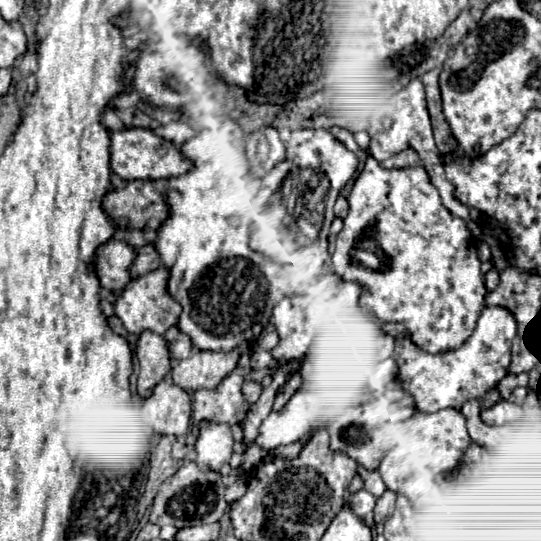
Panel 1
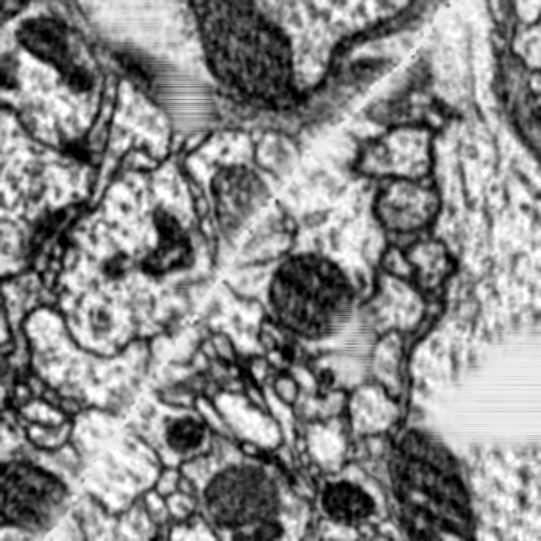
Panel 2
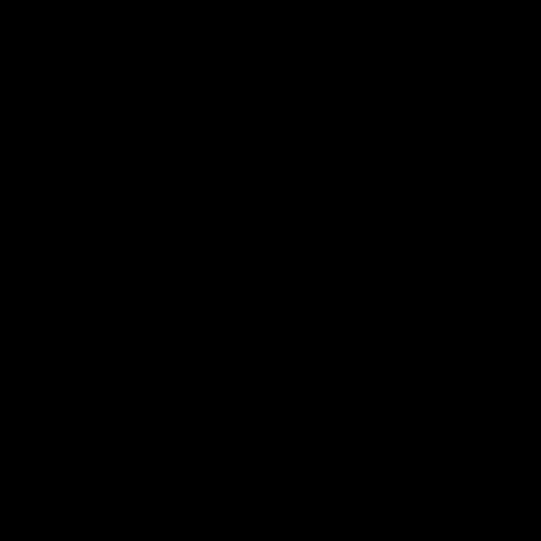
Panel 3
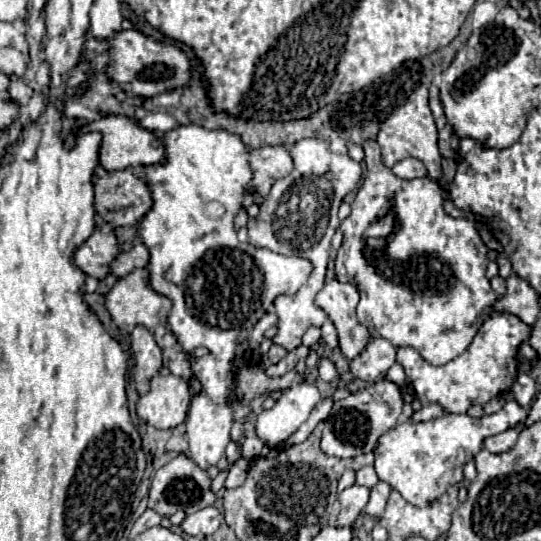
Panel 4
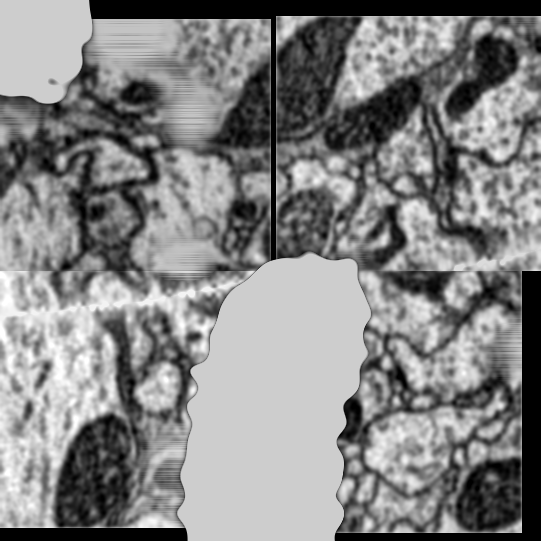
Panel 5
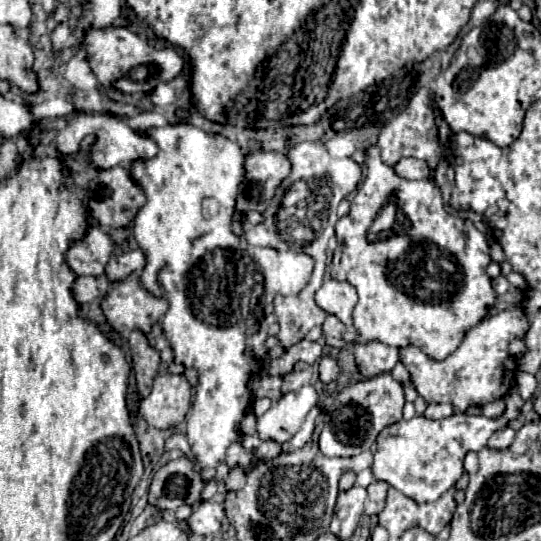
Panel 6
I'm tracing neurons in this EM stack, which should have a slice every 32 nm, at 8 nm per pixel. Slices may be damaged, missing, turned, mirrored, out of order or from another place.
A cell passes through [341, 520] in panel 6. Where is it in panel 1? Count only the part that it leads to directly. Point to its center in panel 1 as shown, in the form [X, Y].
[362, 504]

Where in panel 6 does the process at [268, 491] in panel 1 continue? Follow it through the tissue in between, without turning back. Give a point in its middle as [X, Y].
[288, 502]

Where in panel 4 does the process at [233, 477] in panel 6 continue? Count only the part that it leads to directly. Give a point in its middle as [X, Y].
[237, 476]

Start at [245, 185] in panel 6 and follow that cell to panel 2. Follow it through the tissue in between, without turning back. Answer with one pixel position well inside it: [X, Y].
[276, 152]

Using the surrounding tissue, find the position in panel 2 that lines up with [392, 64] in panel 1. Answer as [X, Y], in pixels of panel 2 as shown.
[149, 65]

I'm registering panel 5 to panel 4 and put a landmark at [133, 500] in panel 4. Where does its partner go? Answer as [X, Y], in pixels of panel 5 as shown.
[126, 486]

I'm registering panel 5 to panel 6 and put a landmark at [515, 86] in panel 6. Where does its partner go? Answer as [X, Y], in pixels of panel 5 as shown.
[512, 103]

